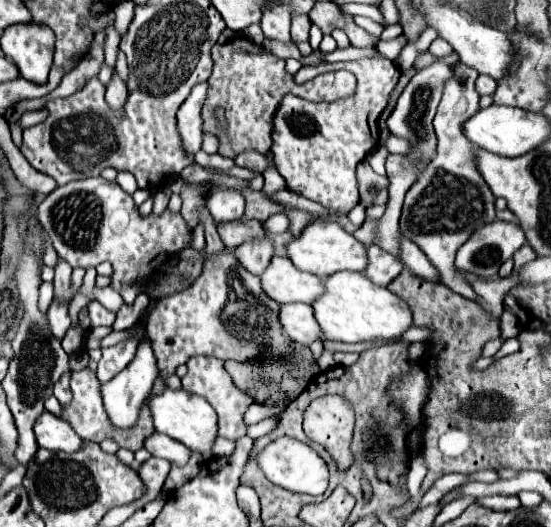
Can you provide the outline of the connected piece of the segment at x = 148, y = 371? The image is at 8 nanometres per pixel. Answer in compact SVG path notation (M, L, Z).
M144 337L144 341L138 345L138 351L136 351L136 357L132 359L132 363L120 375L116 375L112 381L102 385L104 407L108 411L108 417L112 419L112 423L118 429L128 429L136 423L138 411L140 411L144 399L148 397L156 377L158 377L158 367L156 367L156 357L152 351L152 341L148 337Z

